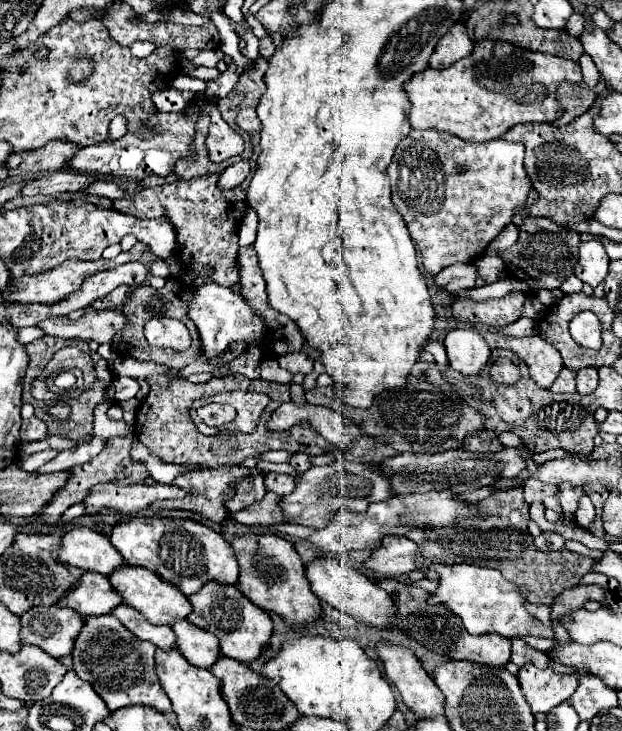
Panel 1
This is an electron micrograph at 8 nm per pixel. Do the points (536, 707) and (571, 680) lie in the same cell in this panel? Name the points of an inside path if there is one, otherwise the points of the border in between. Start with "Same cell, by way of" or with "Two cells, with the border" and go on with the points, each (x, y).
Same cell, by way of (556, 698)

